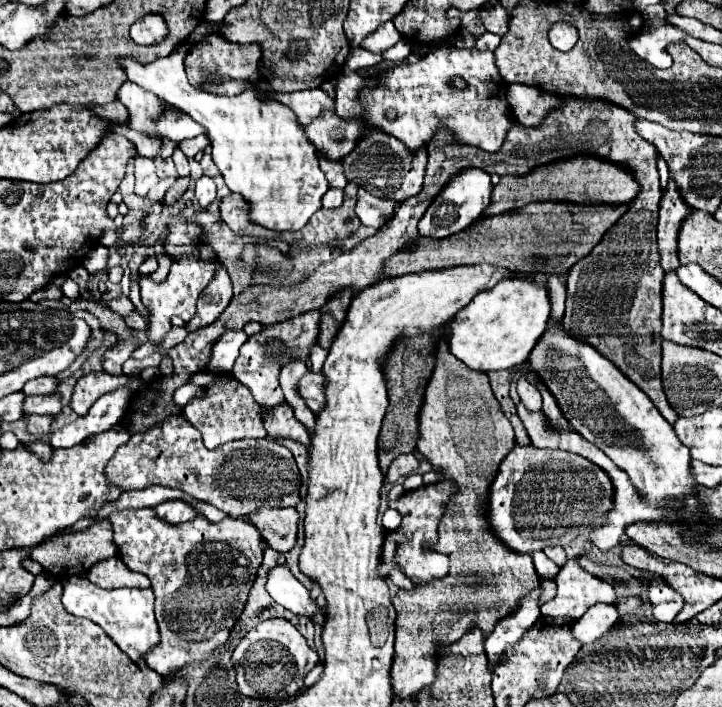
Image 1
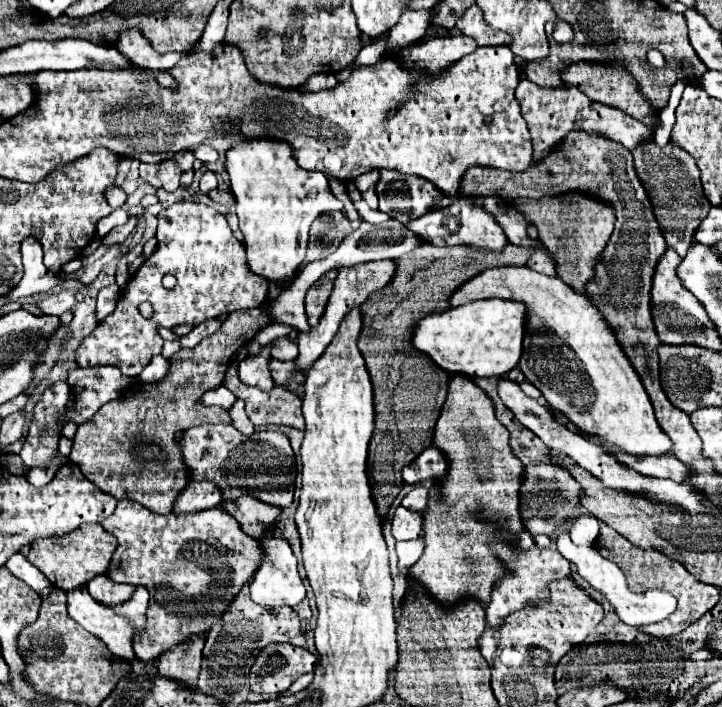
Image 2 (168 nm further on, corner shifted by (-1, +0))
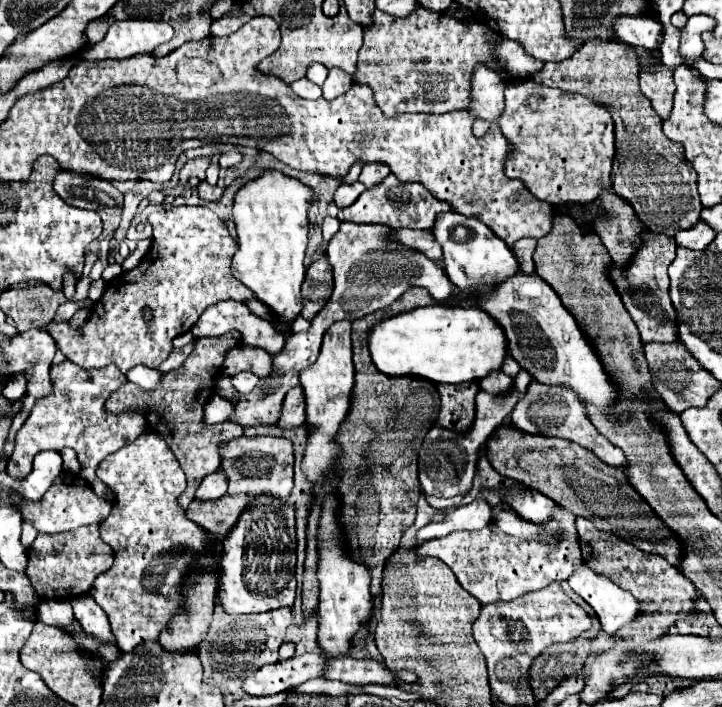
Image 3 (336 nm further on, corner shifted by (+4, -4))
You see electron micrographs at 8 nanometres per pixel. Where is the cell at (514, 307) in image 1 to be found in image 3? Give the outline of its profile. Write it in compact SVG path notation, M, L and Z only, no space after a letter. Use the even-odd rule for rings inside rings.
M432 304L432 306L418 306L414 310L384 318L382 322L374 324L368 332L368 350L374 366L386 376L392 376L392 378L414 376L430 382L462 384L462 382L486 378L492 370L502 368L504 356L508 352L508 342L500 326L496 326L496 320L484 310L480 310L478 306Z

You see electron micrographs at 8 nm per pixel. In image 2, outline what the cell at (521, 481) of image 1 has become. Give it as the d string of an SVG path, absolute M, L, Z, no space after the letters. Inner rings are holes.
M529 464L523 468L523 480L521 480L521 490L519 490L519 510L521 510L523 528L531 536L537 536L537 534L553 536L559 530L563 530L573 520L573 514L575 514L577 506L581 504L581 498L583 498L581 484L563 466ZM535 488L543 490L543 492L535 494Z

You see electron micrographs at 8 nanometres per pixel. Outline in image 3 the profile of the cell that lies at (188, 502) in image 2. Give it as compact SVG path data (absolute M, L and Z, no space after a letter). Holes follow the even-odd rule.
M218 470L214 474L208 474L202 482L200 482L200 488L196 492L196 498L208 498L208 500L216 500L220 496L226 494L226 488L228 488L228 478L226 478L226 472L224 470Z

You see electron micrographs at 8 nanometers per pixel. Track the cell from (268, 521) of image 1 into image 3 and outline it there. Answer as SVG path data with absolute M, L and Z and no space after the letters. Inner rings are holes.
M224 494L218 500L206 500L206 502L192 500L190 506L186 508L186 518L196 522L214 538L222 540L228 534L230 526L236 524L238 514L242 514L244 506L250 500L252 498L246 494L236 494L236 496Z

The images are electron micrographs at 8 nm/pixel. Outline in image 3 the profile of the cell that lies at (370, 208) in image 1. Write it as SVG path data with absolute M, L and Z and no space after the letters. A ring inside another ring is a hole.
M372 162L372 164L366 164L362 168L362 174L360 174L360 182L366 186L366 188L372 188L376 186L382 178L386 178L390 174L390 168L386 164L380 164L380 162Z

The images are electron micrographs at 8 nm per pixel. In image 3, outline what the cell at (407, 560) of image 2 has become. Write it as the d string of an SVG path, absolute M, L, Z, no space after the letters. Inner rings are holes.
M556 508L548 526L538 526L538 532L558 538L558 546L550 546L542 540L524 540L502 532L494 522L482 530L474 532L452 532L446 538L428 540L416 548L418 558L434 556L442 560L456 576L460 586L472 594L478 602L488 604L496 600L518 598L530 590L542 590L550 582L562 582L572 576L576 566L582 562L578 534L576 534L576 516L566 508Z

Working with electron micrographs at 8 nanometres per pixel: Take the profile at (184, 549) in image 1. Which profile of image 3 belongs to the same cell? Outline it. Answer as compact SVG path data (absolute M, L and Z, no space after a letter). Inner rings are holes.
M146 430L134 446L124 446L104 458L96 468L96 476L116 494L110 516L100 524L102 540L114 550L114 566L96 578L90 596L108 614L120 650L132 650L140 642L158 640L168 614L180 602L176 586L180 586L180 578L188 570L188 558L210 536L194 522L188 522L178 506L186 476L158 432Z

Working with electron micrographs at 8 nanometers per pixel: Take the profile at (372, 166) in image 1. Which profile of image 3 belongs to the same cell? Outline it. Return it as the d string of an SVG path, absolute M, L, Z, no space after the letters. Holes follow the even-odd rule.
M390 174L388 178L382 180L380 186L362 192L362 196L354 202L354 208L352 208L354 220L350 218L350 214L346 220L348 222L360 222L360 224L384 224L390 228L432 230L436 216L440 212L446 212L446 210L450 210L450 204L432 198L432 194L428 194L428 190L424 190L424 186L400 182L394 174Z

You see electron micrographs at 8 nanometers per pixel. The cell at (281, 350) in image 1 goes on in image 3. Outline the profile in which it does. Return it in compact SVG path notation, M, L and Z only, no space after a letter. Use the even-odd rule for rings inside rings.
M240 372L240 374L232 376L232 388L240 394L248 394L248 390L254 390L256 384L258 384L258 378L254 374Z

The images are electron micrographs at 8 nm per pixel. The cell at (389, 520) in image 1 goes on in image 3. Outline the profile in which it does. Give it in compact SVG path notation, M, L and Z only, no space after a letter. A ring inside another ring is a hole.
M476 498L474 502L470 502L466 506L458 506L458 508L450 510L444 520L424 526L418 532L418 542L422 544L422 542L434 540L434 538L444 538L444 536L452 534L454 530L484 528L490 522L490 516L492 516L492 508L482 498Z

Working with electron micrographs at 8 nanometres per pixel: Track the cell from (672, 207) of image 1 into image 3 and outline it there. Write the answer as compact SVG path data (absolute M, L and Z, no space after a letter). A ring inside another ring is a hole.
M590 38L572 58L558 64L548 62L540 72L540 78L532 80L564 92L578 92L610 110L616 134L612 170L614 194L634 208L638 220L648 230L674 236L678 230L690 228L700 220L702 204L696 190L696 172L684 158L684 146L664 136L660 116L652 110L652 104L640 90L638 72L638 54L632 46Z

